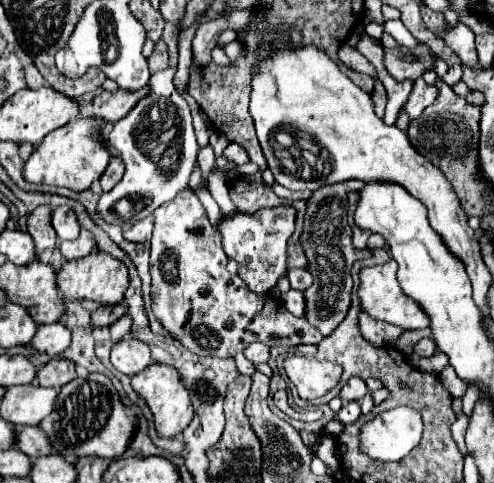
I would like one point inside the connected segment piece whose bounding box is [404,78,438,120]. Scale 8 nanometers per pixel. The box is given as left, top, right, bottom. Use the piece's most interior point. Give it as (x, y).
(422, 95)

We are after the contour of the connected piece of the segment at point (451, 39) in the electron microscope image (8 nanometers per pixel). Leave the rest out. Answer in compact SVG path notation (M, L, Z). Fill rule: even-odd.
M458 24L456 28L450 26L448 32L442 32L442 38L460 56L464 66L478 70L478 52L474 44L474 32L468 26L464 24Z

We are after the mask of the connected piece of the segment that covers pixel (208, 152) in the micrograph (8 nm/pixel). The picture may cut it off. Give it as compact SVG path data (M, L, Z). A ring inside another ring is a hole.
M211 145L200 149L197 161L204 179L208 178L212 168L214 168L215 159L215 154Z

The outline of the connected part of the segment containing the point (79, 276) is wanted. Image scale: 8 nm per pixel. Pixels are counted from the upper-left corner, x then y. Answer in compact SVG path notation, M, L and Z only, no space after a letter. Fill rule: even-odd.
M94 252L80 260L70 260L62 266L62 270L56 274L58 290L66 300L92 300L98 306L114 306L124 300L124 292L128 288L128 270L124 264L112 256L104 256L100 252Z

